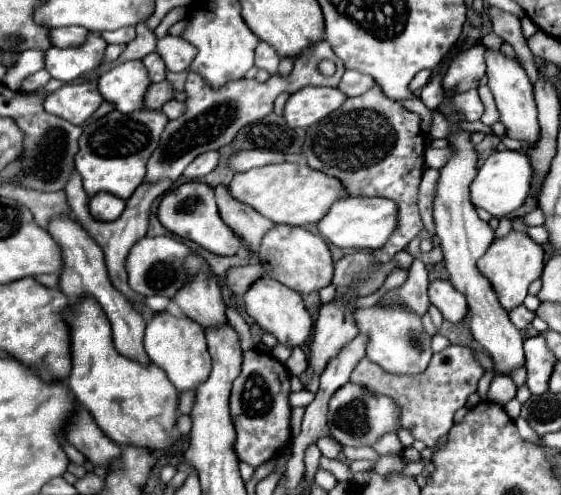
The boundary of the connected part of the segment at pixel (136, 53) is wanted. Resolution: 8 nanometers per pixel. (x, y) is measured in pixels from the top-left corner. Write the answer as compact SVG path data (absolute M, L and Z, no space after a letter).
M139 23L139 25L137 25L137 37L127 45L125 53L117 60L101 65L97 73L92 76L91 81L97 80L105 72L117 65L121 65L121 63L125 63L125 61L129 61L129 59L131 59L131 61L143 59L145 55L149 55L151 51L155 51L155 43L157 43L157 39L155 39L153 31L149 31L149 29L145 27L145 23Z

